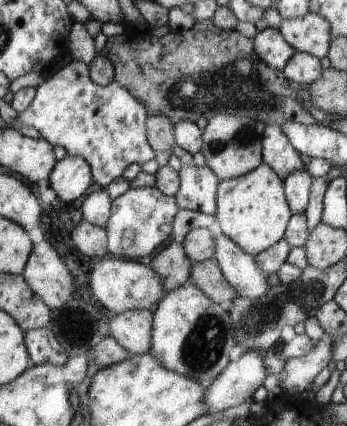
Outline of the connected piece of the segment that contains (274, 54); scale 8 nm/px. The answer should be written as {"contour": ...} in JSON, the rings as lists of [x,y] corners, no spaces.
{"contour":[[[265,28],[253,37],[254,49],[266,65],[281,70],[295,55],[295,49],[276,28]]]}

